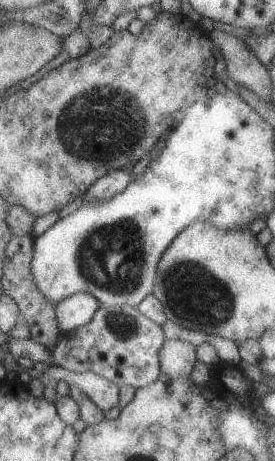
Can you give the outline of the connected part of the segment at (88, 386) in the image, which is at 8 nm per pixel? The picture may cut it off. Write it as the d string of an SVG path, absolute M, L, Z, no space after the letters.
M55 366L42 372L43 376L57 382L66 382L70 387L79 387L102 411L109 411L120 406L120 387L114 382L94 372L76 373L62 366Z

